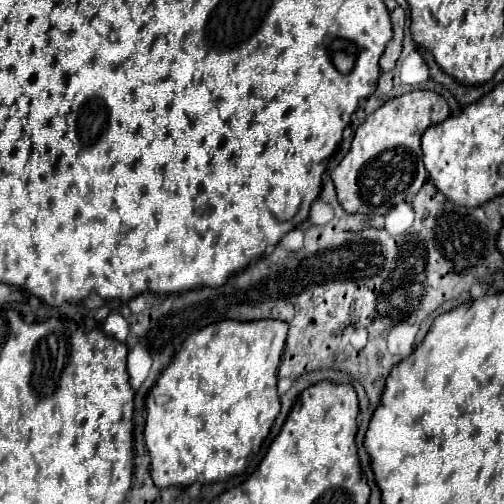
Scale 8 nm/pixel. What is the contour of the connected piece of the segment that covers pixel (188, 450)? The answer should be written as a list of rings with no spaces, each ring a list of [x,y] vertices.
[[[222,320],[192,332],[182,342],[178,354],[146,396],[144,440],[148,438],[146,448],[152,458],[150,472],[158,488],[190,486],[194,482],[218,482],[246,470],[250,454],[260,450],[280,412],[276,380],[286,332],[288,324],[280,320]]]

